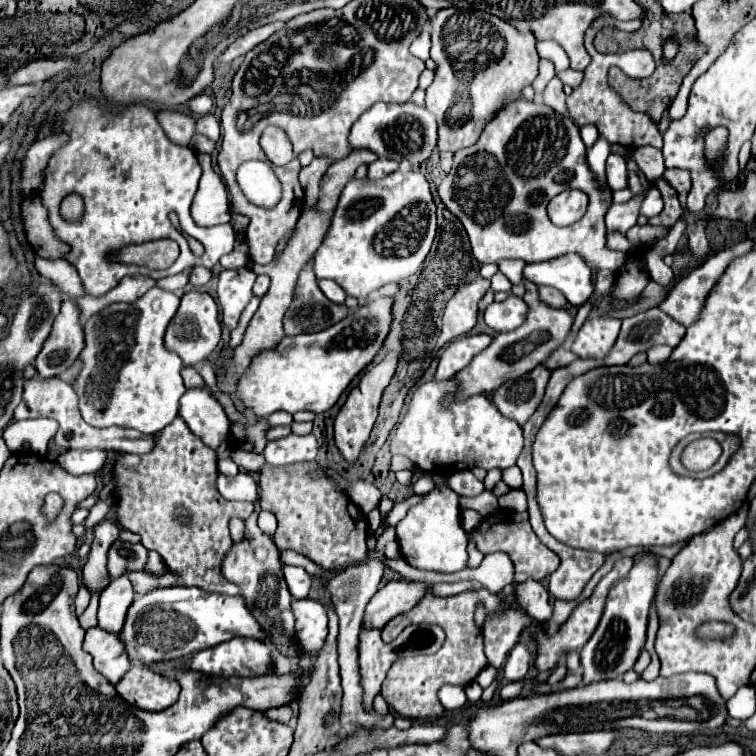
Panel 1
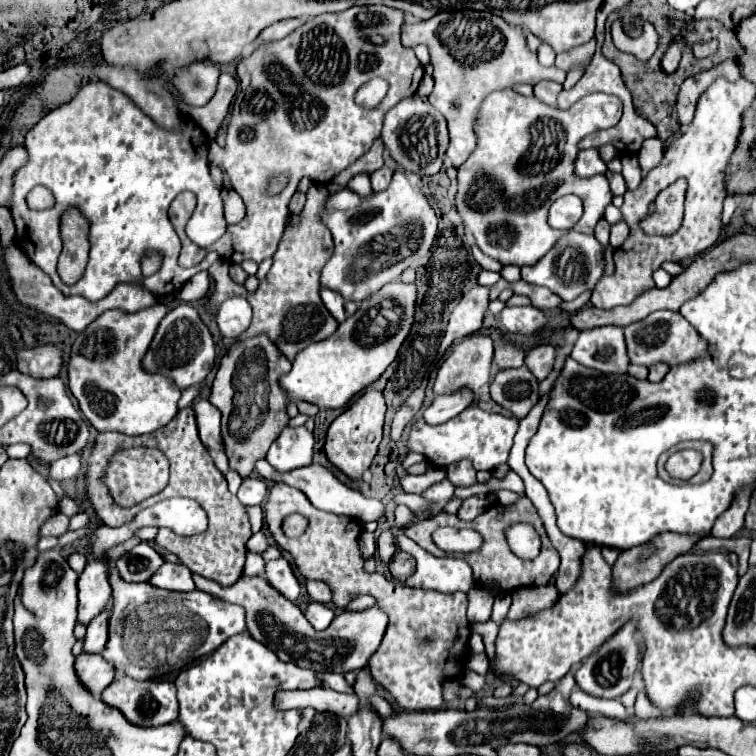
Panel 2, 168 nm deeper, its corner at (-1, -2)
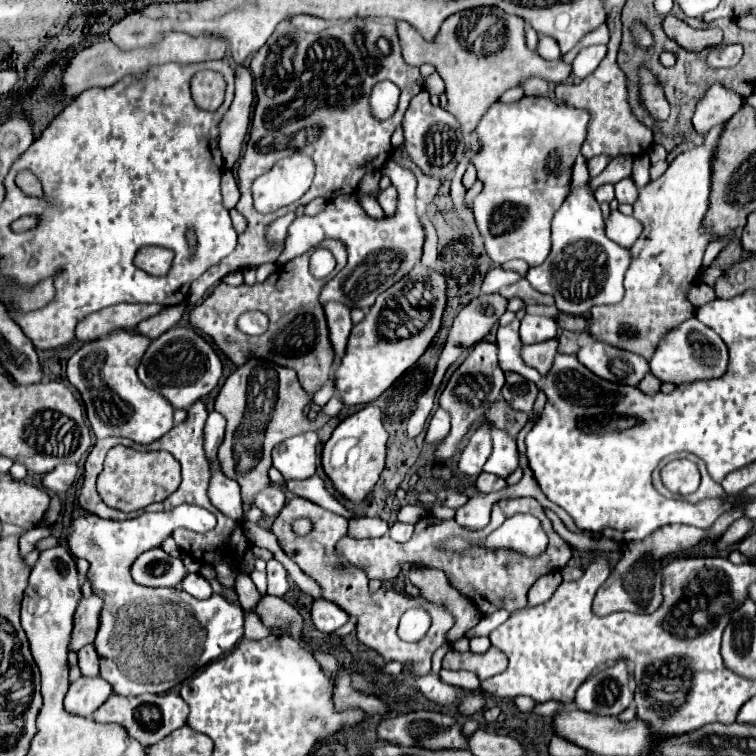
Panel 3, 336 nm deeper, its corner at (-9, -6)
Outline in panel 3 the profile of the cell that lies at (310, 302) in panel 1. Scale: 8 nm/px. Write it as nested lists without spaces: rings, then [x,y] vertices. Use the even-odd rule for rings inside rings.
[[[324,240],[320,248],[330,250],[336,258],[336,268],[330,276],[316,280],[308,270],[310,252],[306,252],[294,258],[292,262],[278,266],[278,270],[262,284],[228,286],[220,282],[202,304],[190,310],[188,324],[208,334],[212,342],[222,350],[222,354],[234,362],[234,366],[242,366],[250,358],[260,358],[296,370],[302,388],[312,396],[328,382],[332,374],[332,358],[334,358],[332,344],[328,338],[328,326],[326,326],[322,304],[318,302],[318,294],[322,286],[346,264],[346,248],[342,242]],[[248,310],[260,310],[268,316],[270,326],[264,334],[248,336],[236,328],[236,320],[240,318],[240,314]]]

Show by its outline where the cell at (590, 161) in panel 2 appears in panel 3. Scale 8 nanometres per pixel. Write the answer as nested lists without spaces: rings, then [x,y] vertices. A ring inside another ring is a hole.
[[[586,184],[574,190],[554,214],[552,250],[540,266],[528,270],[526,278],[538,292],[554,296],[560,312],[582,316],[588,314],[592,306],[618,304],[624,298],[622,280],[630,260],[630,248],[612,242],[604,234],[600,204]]]

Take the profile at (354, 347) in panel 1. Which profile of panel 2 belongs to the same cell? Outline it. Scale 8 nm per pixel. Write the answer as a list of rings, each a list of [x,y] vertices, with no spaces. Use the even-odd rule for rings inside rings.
[[[390,282],[374,296],[364,300],[358,310],[346,318],[338,330],[320,342],[306,346],[296,354],[292,370],[280,376],[280,388],[292,400],[304,400],[318,408],[342,408],[348,400],[370,386],[396,358],[398,348],[414,322],[416,286]]]

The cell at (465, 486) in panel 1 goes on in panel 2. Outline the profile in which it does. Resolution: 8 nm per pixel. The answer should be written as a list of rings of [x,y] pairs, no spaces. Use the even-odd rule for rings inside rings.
[[[468,460],[454,464],[450,470],[446,468],[446,476],[456,488],[468,488],[476,484],[476,470],[472,468],[472,464],[468,464]]]

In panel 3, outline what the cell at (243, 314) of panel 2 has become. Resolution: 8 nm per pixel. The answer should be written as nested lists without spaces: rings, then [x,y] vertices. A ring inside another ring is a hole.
[[[246,312],[238,320],[238,328],[246,334],[258,336],[258,334],[264,334],[264,330],[268,328],[268,318],[262,312]]]

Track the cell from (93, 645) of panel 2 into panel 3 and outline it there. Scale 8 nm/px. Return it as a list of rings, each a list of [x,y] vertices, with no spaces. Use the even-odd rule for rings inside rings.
[[[92,644],[84,646],[78,652],[78,666],[80,666],[82,676],[88,676],[88,678],[98,676],[98,664],[100,664],[100,658],[98,658],[98,654],[96,654],[96,650],[94,650]]]

